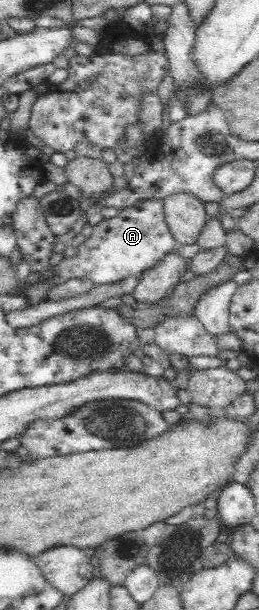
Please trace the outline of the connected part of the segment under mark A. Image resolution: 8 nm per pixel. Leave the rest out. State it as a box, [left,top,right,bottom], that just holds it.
[22,198,178,302]

